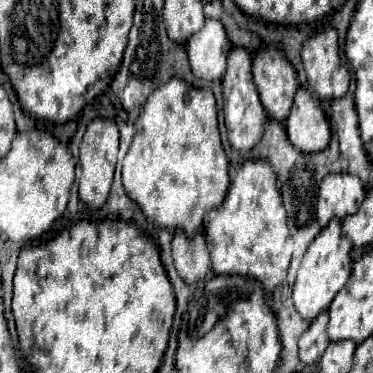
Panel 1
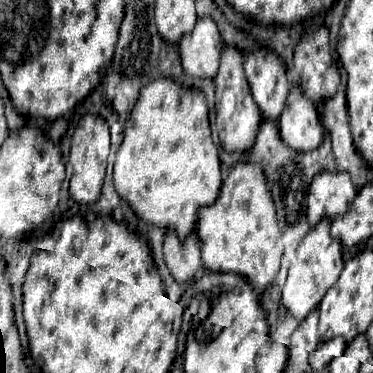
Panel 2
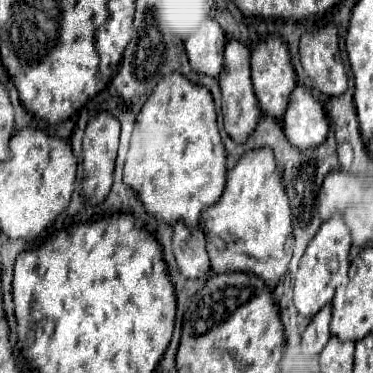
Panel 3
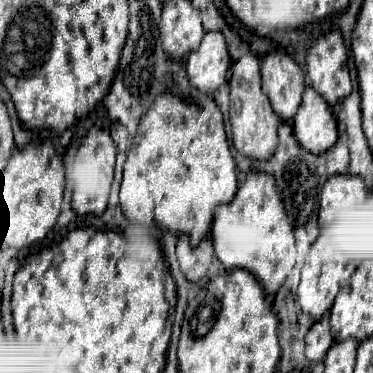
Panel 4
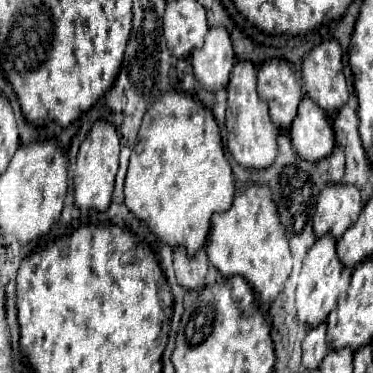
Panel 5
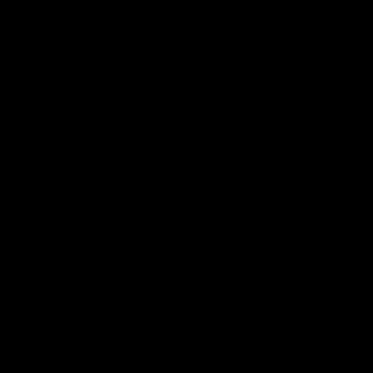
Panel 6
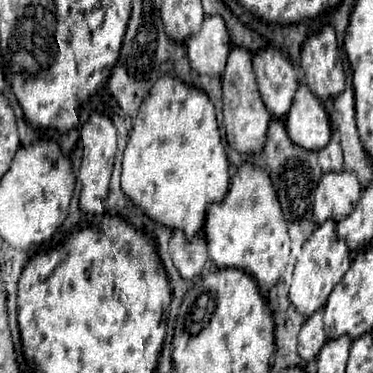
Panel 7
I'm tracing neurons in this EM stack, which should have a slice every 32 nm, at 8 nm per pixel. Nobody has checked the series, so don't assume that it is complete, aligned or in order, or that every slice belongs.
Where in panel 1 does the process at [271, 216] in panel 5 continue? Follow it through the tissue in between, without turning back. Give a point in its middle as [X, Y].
[249, 235]

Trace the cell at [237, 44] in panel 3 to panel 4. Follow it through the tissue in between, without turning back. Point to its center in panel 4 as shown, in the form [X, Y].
[254, 127]

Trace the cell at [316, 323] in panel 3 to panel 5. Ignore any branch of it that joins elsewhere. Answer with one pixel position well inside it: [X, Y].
[314, 344]

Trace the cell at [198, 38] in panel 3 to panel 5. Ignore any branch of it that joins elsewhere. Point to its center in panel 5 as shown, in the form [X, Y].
[212, 64]

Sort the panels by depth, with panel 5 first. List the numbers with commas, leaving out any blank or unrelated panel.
5, 4, 7, 2, 1, 3

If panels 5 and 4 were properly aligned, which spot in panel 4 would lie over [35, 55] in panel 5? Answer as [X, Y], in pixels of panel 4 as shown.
[31, 61]

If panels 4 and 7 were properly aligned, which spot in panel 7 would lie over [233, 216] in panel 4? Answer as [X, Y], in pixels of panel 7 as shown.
[227, 215]

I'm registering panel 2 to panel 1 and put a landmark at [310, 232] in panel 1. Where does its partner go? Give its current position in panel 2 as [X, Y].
[301, 228]

